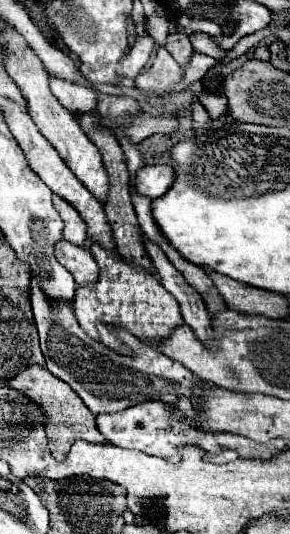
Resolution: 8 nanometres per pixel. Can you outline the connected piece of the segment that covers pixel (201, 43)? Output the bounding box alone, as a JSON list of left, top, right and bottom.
[191,33,229,61]

